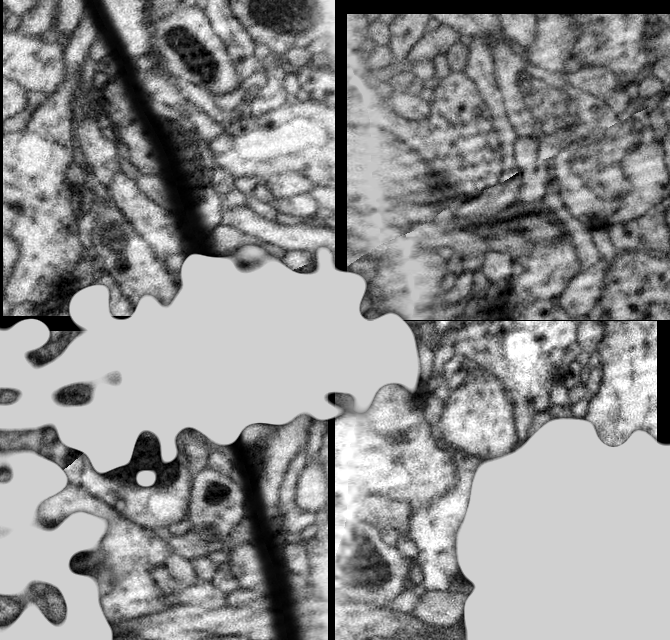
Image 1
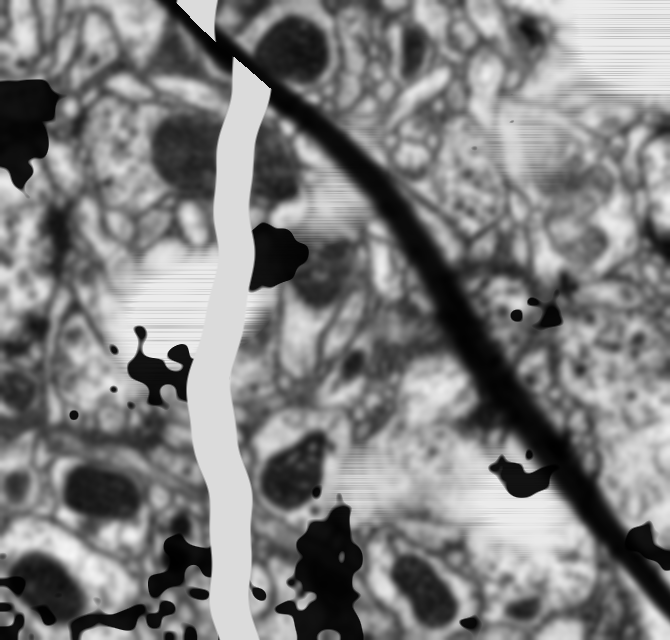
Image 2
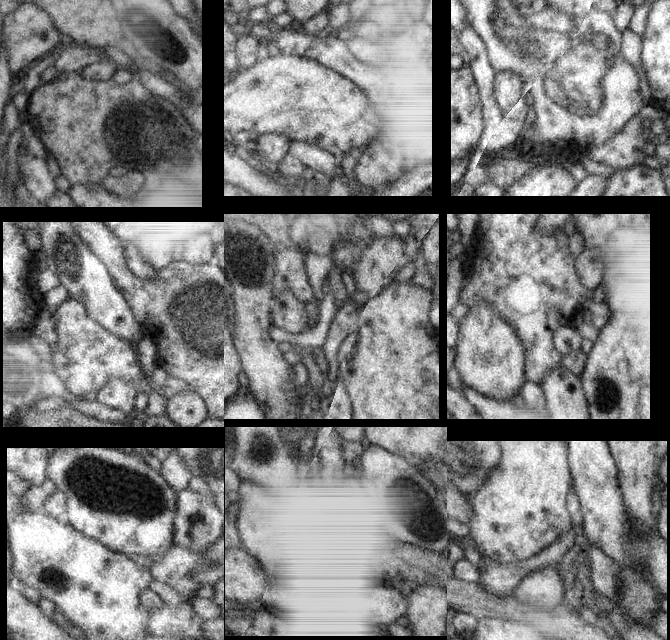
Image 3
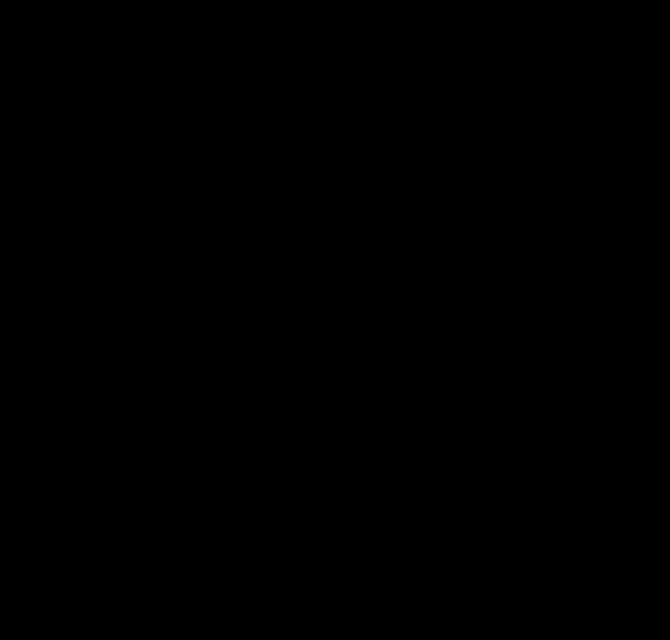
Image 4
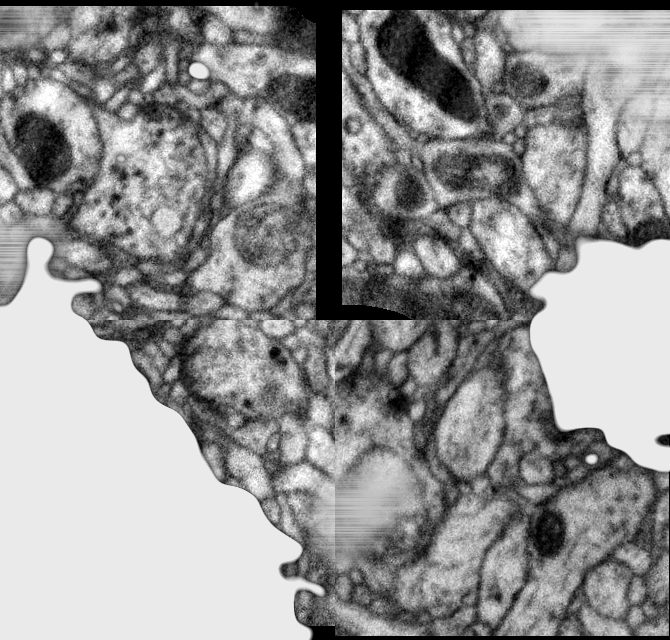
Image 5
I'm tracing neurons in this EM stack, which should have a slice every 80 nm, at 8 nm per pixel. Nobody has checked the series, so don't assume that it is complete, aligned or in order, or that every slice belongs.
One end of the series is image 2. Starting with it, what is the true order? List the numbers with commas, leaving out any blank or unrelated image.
2, 1, 3, 5

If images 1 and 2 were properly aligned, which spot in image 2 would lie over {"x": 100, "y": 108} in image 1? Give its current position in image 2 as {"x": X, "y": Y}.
{"x": 75, "y": 137}

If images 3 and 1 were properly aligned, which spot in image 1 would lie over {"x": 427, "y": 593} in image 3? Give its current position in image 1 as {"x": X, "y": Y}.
{"x": 352, "y": 639}

